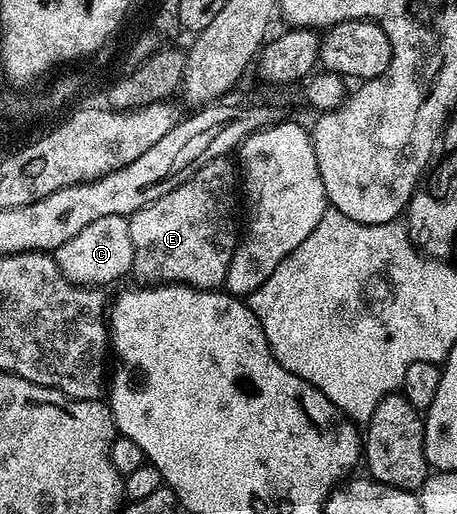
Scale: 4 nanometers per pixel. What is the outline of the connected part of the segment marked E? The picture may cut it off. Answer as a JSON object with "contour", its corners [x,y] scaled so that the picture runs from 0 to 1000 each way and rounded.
{"contour":[[[470,305],[460,317],[451,317],[433,333],[425,333],[425,340],[416,340],[416,348],[407,348],[407,356],[398,356],[389,364],[381,364],[381,372],[372,372],[363,379],[354,379],[354,387],[346,387],[337,395],[328,395],[319,403],[311,403],[280,424],[280,457],[289,475],[289,523],[287,537],[300,539],[304,553],[315,558],[339,558],[344,554],[394,554],[411,556],[418,562],[444,566],[473,566],[484,560],[495,543],[495,527],[503,519],[503,504],[521,475],[521,438],[508,432],[508,358],[519,358],[521,344],[512,335],[512,321],[499,305]]]}

